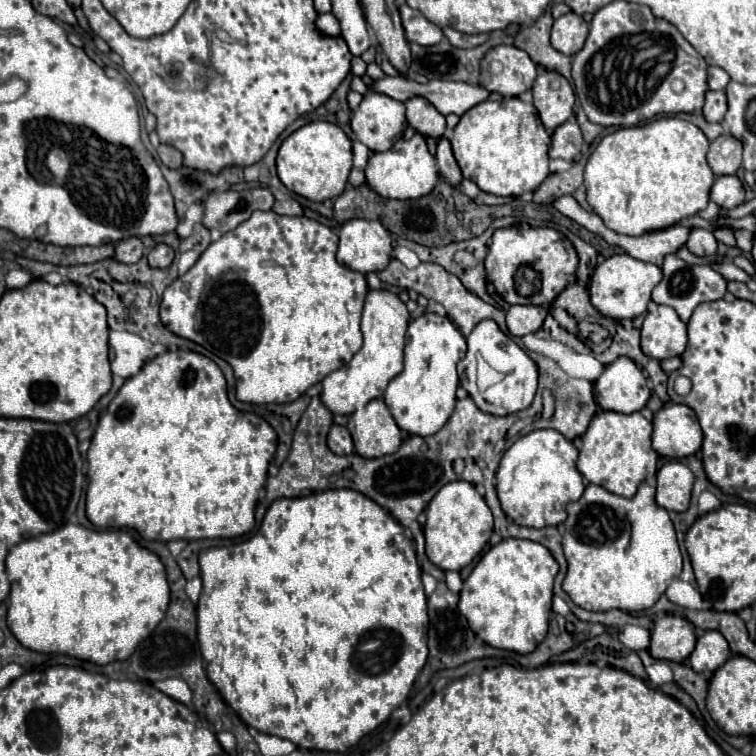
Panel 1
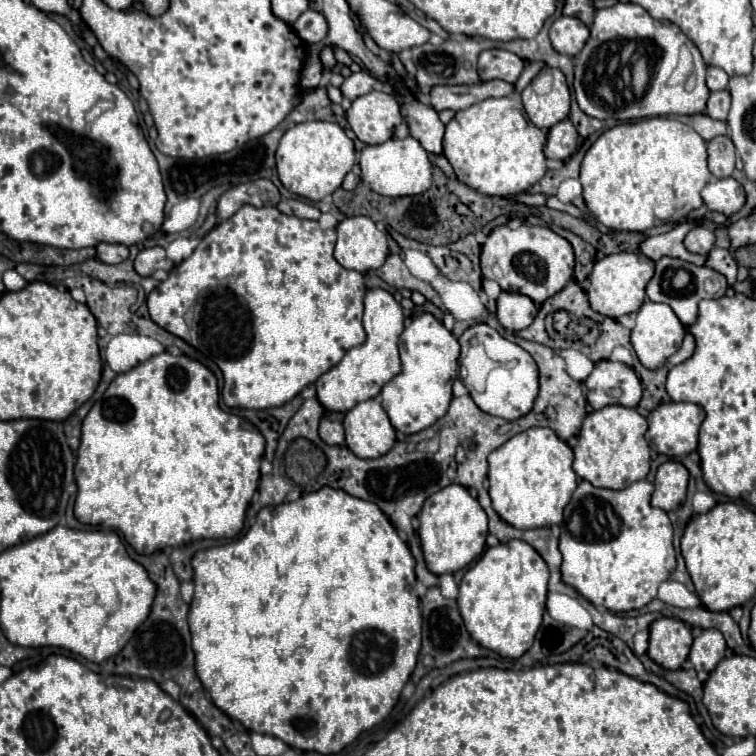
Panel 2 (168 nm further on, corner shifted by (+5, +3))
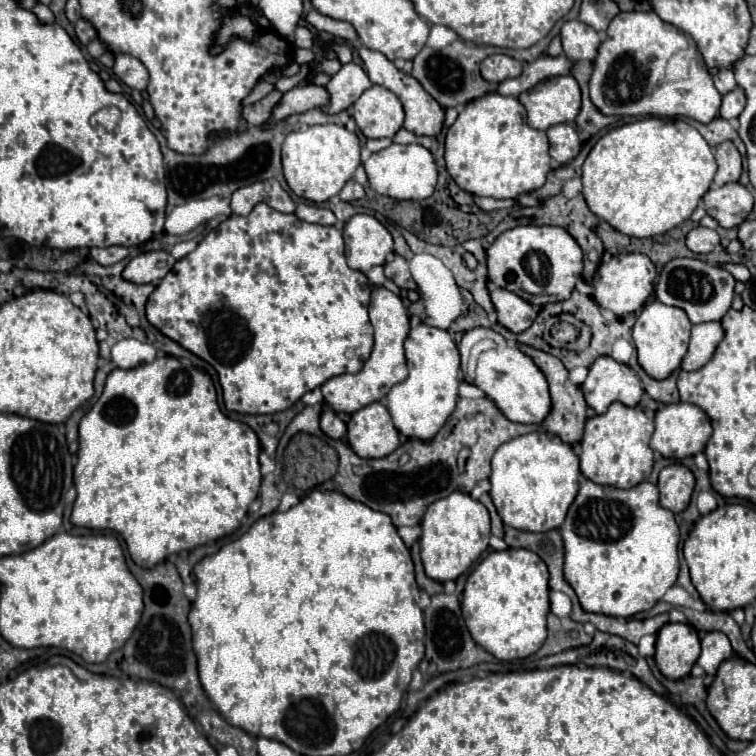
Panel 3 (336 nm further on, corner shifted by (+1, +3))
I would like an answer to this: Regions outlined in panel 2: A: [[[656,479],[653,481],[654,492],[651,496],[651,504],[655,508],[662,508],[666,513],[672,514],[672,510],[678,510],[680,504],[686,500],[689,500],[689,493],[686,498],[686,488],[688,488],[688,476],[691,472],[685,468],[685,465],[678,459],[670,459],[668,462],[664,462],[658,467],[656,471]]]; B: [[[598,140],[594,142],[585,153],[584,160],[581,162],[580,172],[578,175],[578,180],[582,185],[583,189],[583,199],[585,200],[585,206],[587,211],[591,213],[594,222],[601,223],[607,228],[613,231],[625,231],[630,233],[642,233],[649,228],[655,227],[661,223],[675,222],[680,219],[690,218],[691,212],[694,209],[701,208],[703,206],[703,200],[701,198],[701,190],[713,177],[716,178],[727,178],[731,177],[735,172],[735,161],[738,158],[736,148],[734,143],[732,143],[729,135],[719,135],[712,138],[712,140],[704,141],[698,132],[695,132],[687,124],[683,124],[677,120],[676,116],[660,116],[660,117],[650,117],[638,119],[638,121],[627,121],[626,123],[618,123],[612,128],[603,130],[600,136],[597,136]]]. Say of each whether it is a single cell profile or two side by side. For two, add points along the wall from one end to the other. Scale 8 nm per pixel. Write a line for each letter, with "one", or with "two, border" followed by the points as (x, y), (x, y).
A: one
B: two, border (707, 141), (706, 165), (713, 176)

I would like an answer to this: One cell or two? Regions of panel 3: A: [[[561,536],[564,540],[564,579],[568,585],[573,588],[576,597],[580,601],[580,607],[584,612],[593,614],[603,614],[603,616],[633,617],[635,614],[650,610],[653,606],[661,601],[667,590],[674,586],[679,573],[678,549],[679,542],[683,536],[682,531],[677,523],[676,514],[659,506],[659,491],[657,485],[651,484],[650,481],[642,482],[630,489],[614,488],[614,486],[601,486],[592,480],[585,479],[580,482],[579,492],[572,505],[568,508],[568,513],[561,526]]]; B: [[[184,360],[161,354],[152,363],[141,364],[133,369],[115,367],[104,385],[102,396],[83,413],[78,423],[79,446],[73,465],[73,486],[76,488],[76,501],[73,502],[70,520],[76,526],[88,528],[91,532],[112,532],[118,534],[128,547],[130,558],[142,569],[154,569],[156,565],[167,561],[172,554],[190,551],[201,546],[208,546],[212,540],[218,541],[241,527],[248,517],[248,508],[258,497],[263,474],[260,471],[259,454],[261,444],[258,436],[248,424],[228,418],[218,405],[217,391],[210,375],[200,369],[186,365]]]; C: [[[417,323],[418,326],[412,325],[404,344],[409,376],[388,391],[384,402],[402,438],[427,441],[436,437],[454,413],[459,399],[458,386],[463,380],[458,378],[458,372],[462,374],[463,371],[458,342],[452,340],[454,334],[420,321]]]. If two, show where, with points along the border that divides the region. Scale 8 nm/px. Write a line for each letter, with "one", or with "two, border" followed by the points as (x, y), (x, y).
A: one
B: one
C: one

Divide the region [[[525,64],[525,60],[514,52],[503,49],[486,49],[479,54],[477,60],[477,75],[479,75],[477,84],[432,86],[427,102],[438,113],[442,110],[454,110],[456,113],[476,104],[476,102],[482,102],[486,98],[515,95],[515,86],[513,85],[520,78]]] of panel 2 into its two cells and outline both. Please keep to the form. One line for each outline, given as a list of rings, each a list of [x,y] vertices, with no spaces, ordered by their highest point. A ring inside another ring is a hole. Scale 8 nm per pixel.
[[[486,49],[477,60],[479,81],[502,80],[514,85],[525,68],[525,60],[514,52]]]
[[[502,80],[478,81],[471,85],[437,85],[429,91],[427,102],[436,112],[459,112],[486,98],[515,95],[512,84]]]

